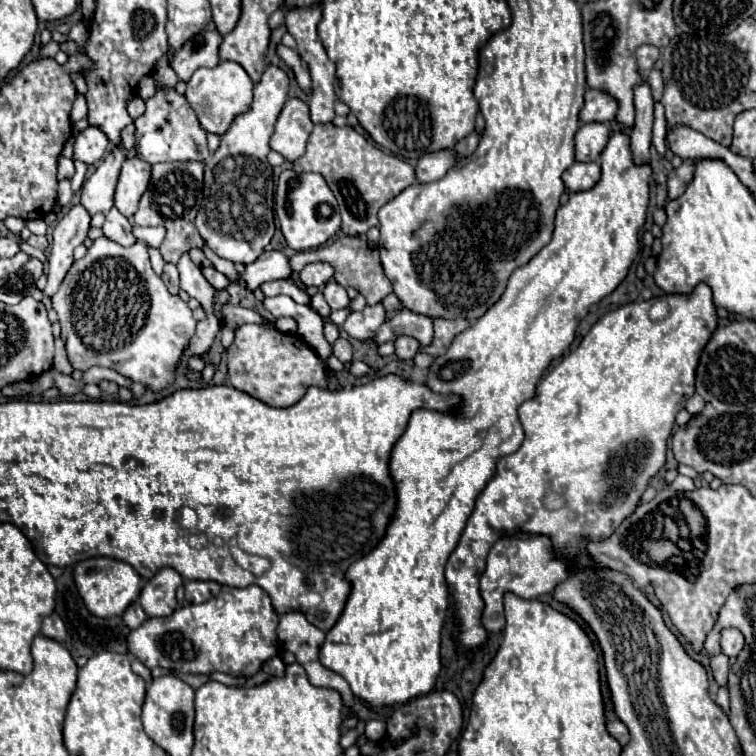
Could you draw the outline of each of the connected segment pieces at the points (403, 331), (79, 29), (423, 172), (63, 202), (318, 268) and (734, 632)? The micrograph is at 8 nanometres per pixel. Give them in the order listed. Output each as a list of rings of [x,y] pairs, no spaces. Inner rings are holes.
[[[402,309],[400,313],[396,313],[392,319],[388,319],[376,333],[376,343],[386,343],[392,341],[400,335],[412,335],[420,341],[420,345],[430,345],[432,337],[434,337],[434,327],[432,327],[432,319],[412,313],[408,309]]]
[[[80,21],[80,23],[76,23],[76,25],[70,29],[68,37],[70,37],[78,47],[84,47],[86,41],[88,41],[88,27]]]
[[[436,151],[436,153],[428,153],[424,155],[418,165],[416,165],[416,177],[420,183],[430,183],[430,181],[438,181],[442,179],[448,169],[452,169],[458,161],[458,153],[456,151]]]
[[[63,179],[58,183],[57,203],[64,207],[67,206],[72,199],[73,191],[71,189],[71,182],[68,179]]]
[[[310,263],[310,265],[306,265],[300,271],[300,281],[306,287],[318,287],[318,289],[322,289],[332,279],[332,275],[334,275],[332,265],[328,265],[328,263]]]
[[[724,629],[720,645],[722,645],[722,653],[726,653],[728,657],[738,657],[738,653],[744,647],[744,635],[738,629]]]

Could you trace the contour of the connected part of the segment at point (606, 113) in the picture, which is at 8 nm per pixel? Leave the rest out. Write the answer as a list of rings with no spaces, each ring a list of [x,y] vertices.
[[[586,89],[584,107],[580,109],[582,123],[610,123],[618,111],[618,103],[608,95],[594,89]]]

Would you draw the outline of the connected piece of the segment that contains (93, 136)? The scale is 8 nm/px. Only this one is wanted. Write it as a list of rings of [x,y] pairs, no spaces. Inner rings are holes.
[[[88,127],[74,141],[74,157],[72,159],[82,161],[84,165],[90,167],[104,157],[104,153],[108,149],[108,143],[110,141],[106,139],[106,135],[98,127]]]

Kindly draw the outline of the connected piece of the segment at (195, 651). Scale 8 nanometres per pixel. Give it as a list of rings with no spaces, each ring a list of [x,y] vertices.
[[[258,585],[244,589],[222,587],[218,597],[200,605],[186,605],[176,609],[170,617],[148,619],[126,637],[128,651],[146,667],[166,667],[180,673],[212,673],[222,671],[230,675],[254,675],[262,663],[280,655],[276,637],[278,613],[270,605],[270,597]]]

